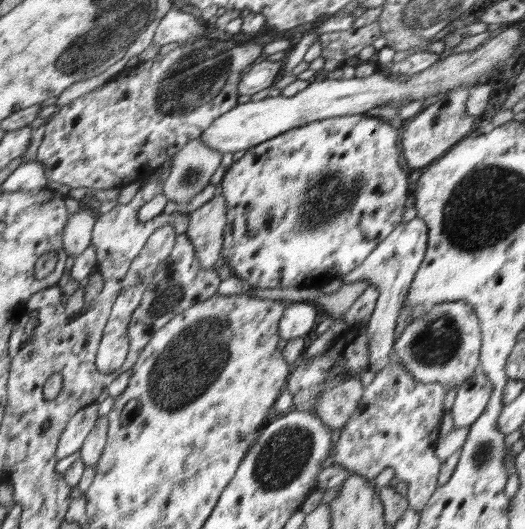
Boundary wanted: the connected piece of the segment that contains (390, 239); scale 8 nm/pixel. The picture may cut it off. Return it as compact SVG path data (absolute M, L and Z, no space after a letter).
M420 217L401 223L352 272L341 276L344 284L364 281L375 286L378 298L372 316L367 322L369 343L369 372L377 374L393 358L397 317L404 305L413 278L422 264L428 246L428 227Z

